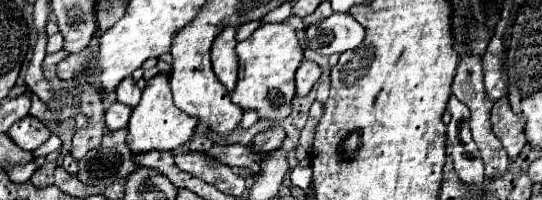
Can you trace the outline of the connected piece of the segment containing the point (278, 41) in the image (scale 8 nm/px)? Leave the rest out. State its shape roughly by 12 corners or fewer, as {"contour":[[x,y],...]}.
{"contour":[[287,23],[237,43],[233,103],[279,123],[303,51]]}

